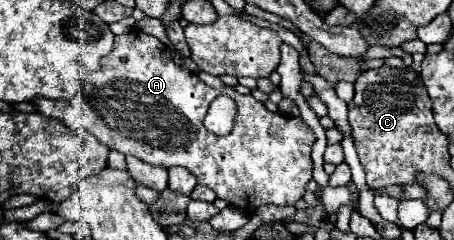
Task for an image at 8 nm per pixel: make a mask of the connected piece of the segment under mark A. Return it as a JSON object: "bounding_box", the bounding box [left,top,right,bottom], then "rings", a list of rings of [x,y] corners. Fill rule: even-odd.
{"bounding_box":[34,29,314,213],"rings":[[[132,29],[130,33],[114,37],[114,49],[104,59],[102,69],[98,73],[88,73],[84,77],[82,91],[74,99],[66,101],[66,99],[38,97],[34,99],[34,105],[38,113],[46,117],[54,117],[70,125],[72,129],[82,129],[82,131],[92,133],[108,149],[120,151],[124,155],[134,155],[158,167],[188,169],[192,175],[196,175],[200,185],[214,189],[218,199],[224,199],[232,207],[246,211],[246,213],[254,213],[258,207],[268,205],[268,203],[294,205],[296,201],[304,197],[306,183],[312,179],[310,151],[314,143],[314,133],[300,117],[270,113],[252,95],[240,95],[232,87],[222,87],[222,89],[208,87],[194,73],[176,65],[170,57],[170,51],[160,39],[138,29]],[[218,95],[230,95],[238,105],[234,129],[226,137],[218,137],[210,133],[202,123],[210,103]]]}

